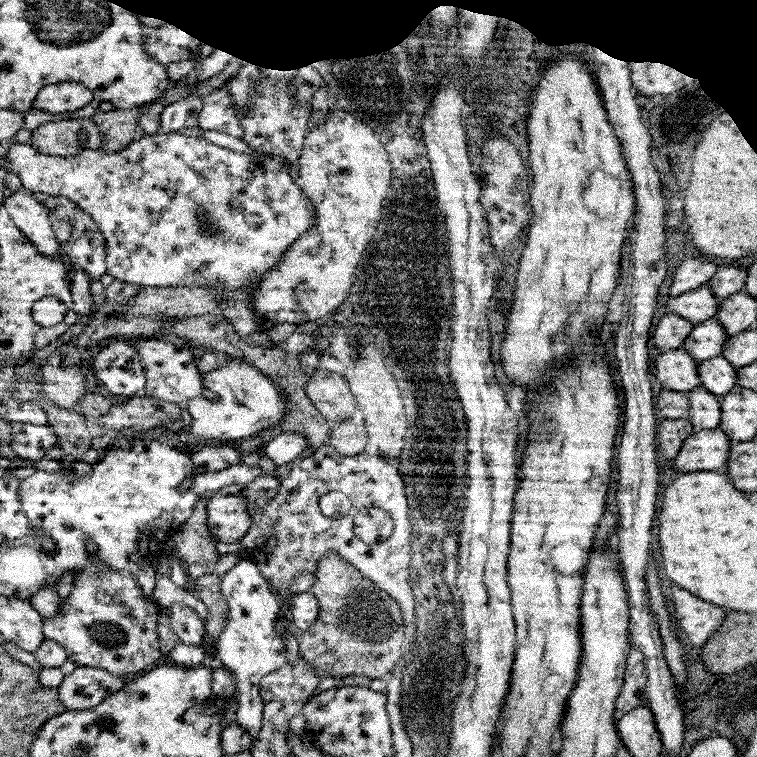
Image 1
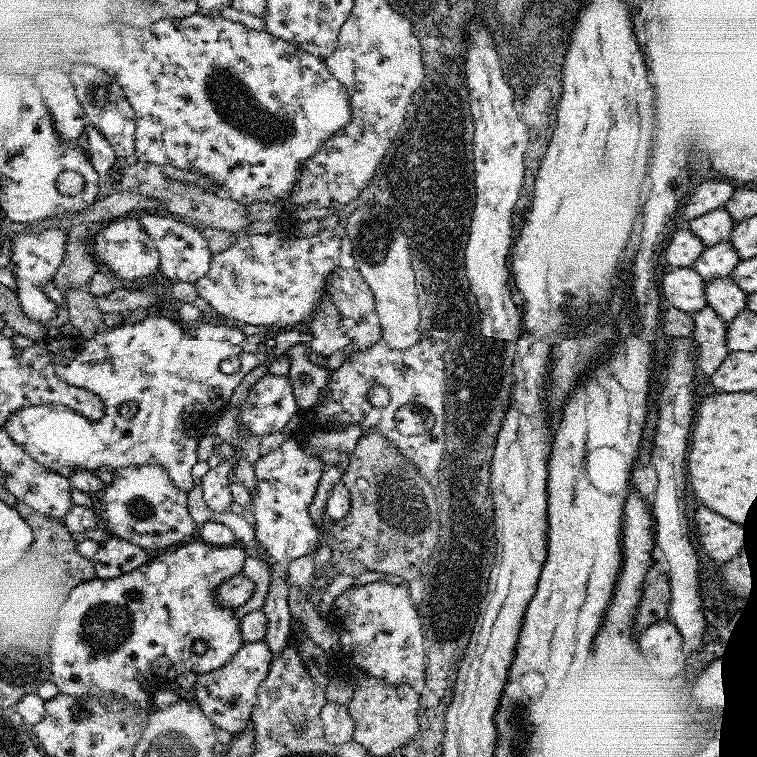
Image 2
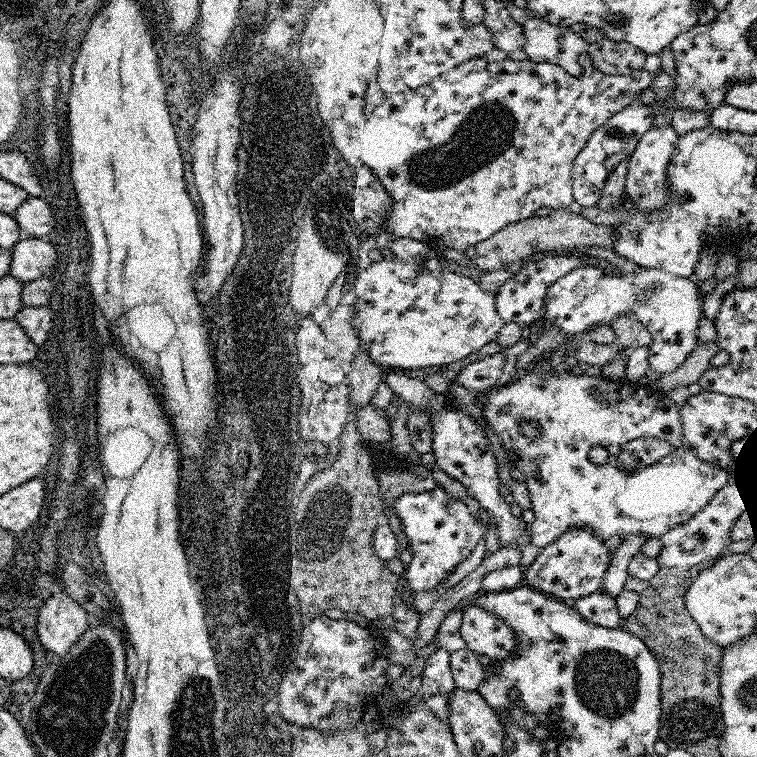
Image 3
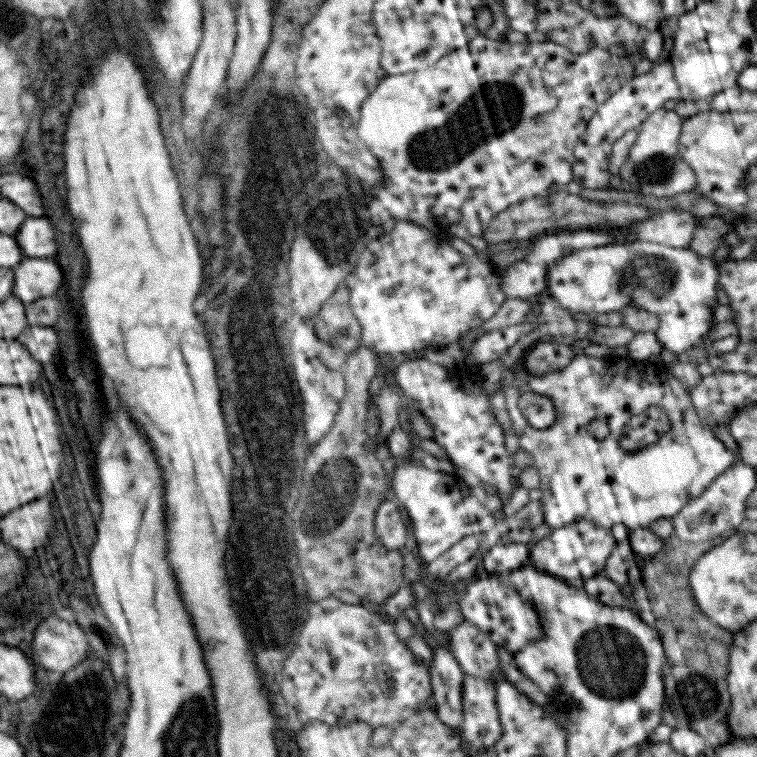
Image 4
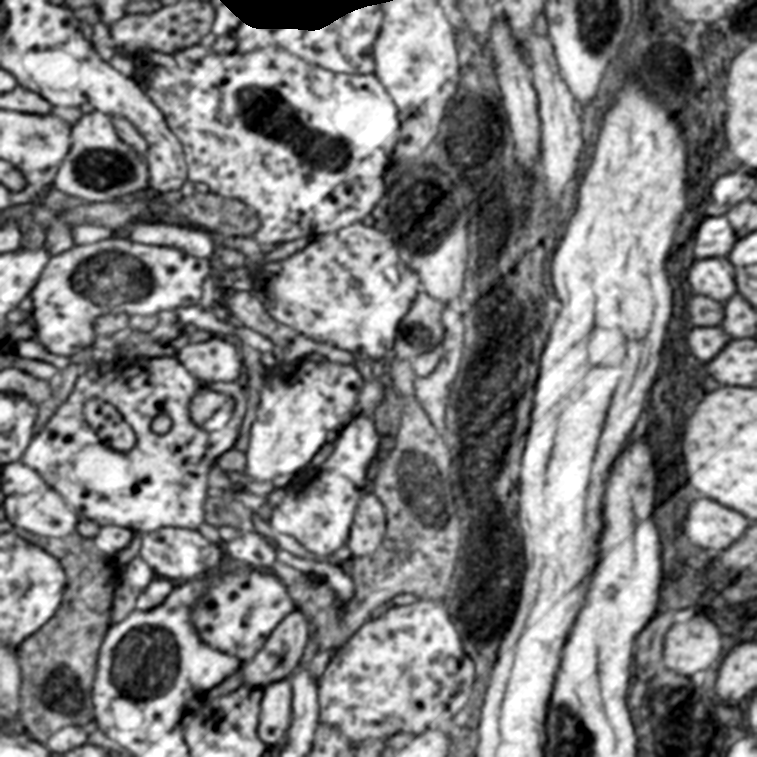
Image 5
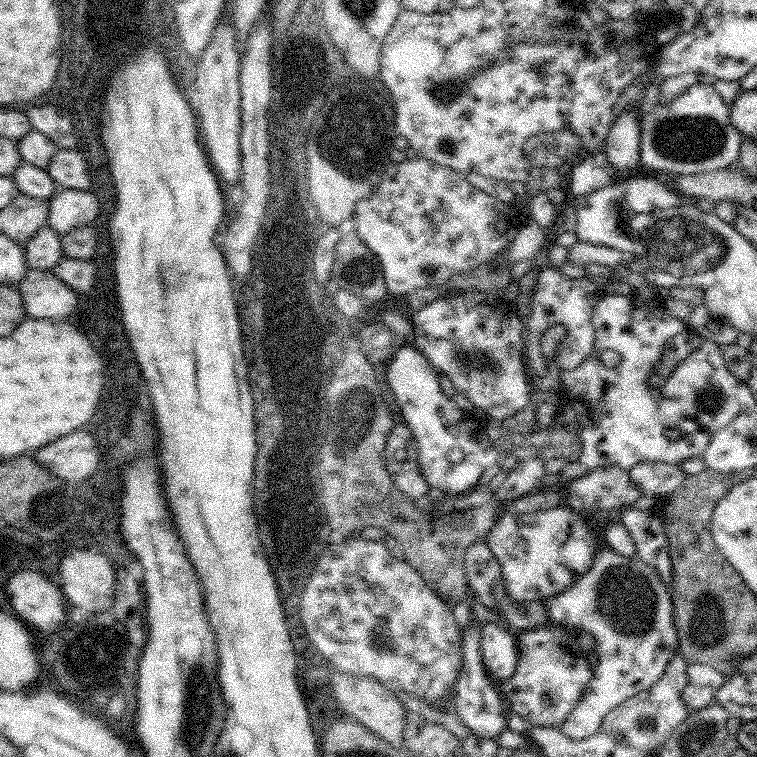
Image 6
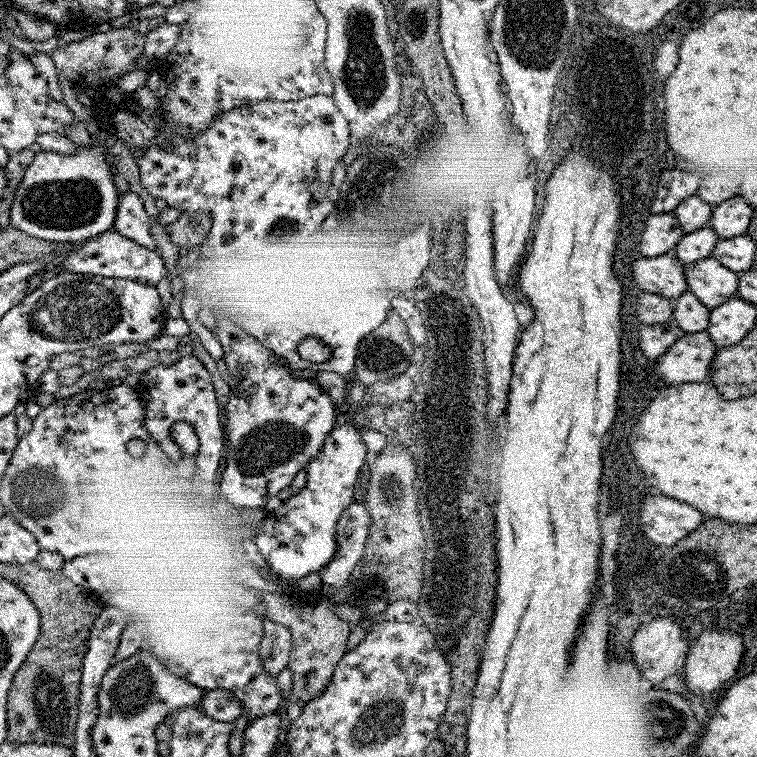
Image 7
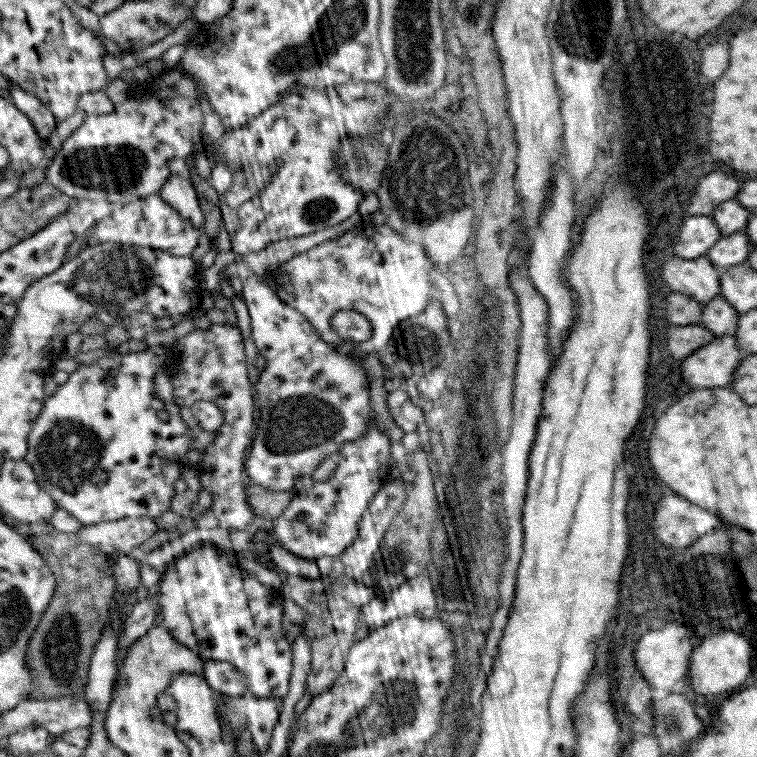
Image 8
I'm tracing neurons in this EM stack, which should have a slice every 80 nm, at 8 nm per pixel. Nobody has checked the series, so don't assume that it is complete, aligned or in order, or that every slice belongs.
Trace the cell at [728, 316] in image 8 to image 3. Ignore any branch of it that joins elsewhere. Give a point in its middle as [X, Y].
[3, 301]

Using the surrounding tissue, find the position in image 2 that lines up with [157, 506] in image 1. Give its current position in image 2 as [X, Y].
[201, 385]

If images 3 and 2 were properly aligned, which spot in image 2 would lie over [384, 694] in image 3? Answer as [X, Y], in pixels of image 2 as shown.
[328, 657]

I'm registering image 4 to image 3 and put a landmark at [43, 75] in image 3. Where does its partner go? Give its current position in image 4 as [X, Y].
[39, 95]

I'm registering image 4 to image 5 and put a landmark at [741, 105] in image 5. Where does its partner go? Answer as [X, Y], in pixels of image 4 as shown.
[15, 105]

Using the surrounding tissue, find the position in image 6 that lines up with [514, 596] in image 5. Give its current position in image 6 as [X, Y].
[259, 530]

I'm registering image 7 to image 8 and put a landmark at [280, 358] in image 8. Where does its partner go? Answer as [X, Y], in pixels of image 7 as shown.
[247, 382]

